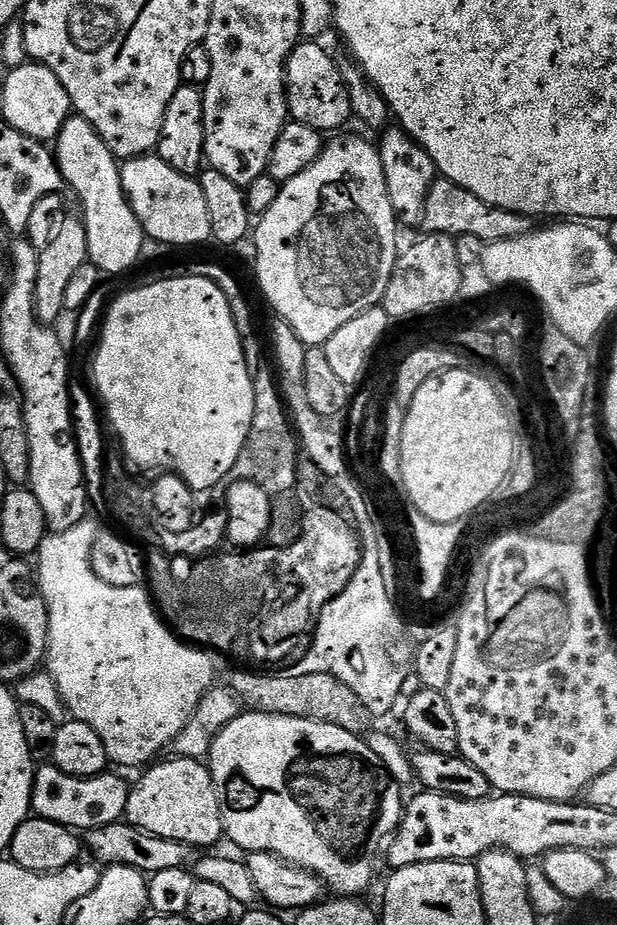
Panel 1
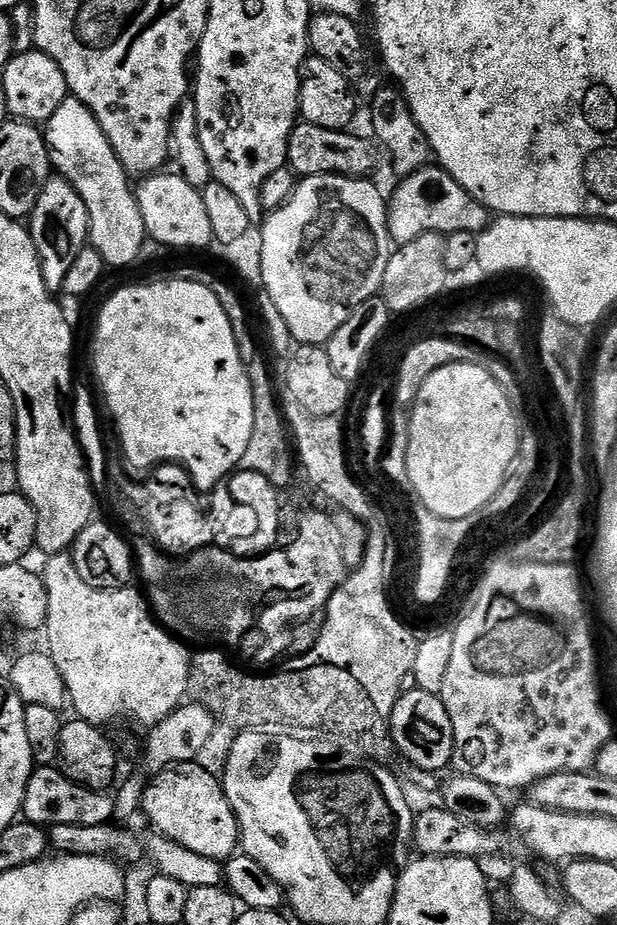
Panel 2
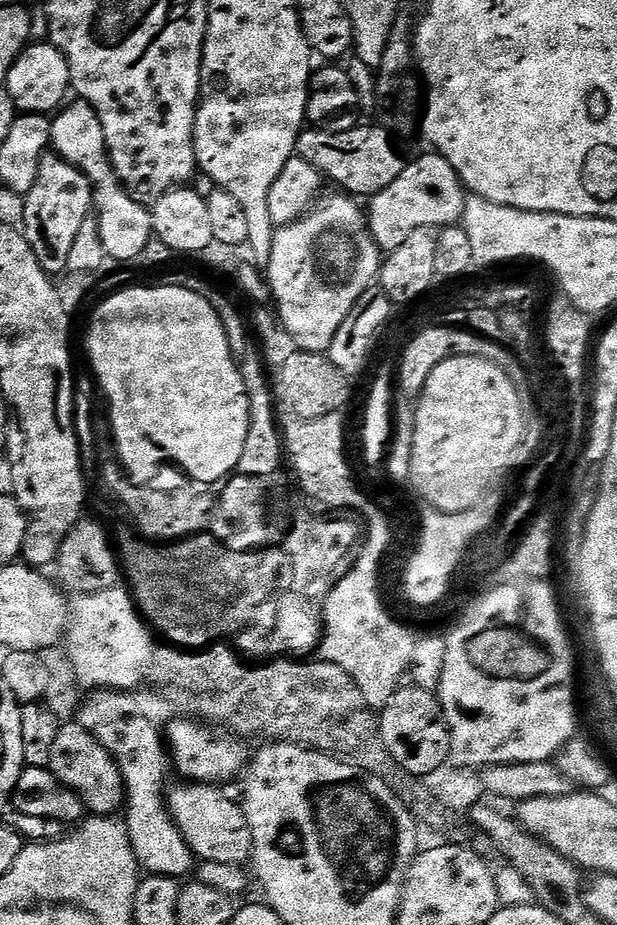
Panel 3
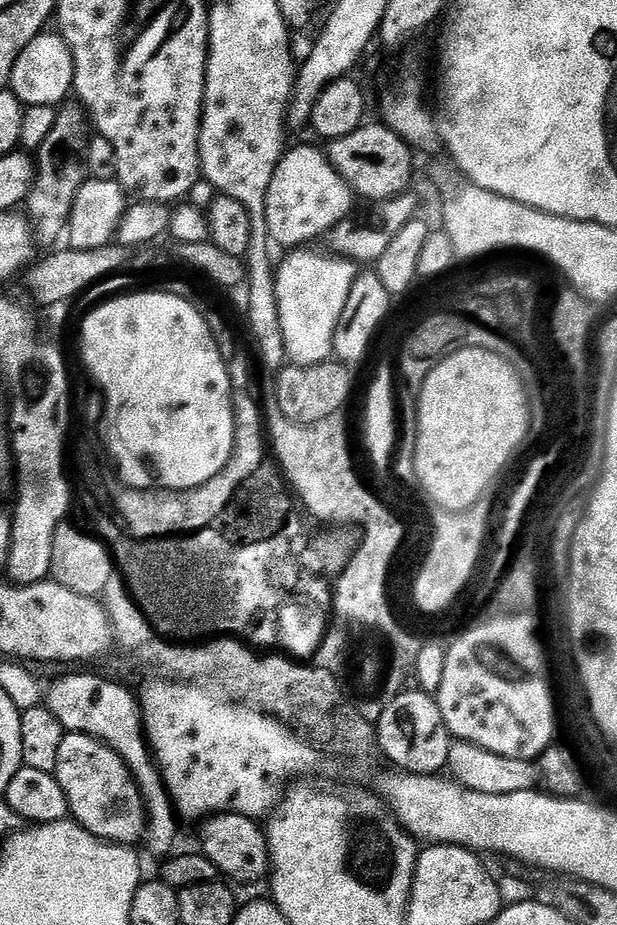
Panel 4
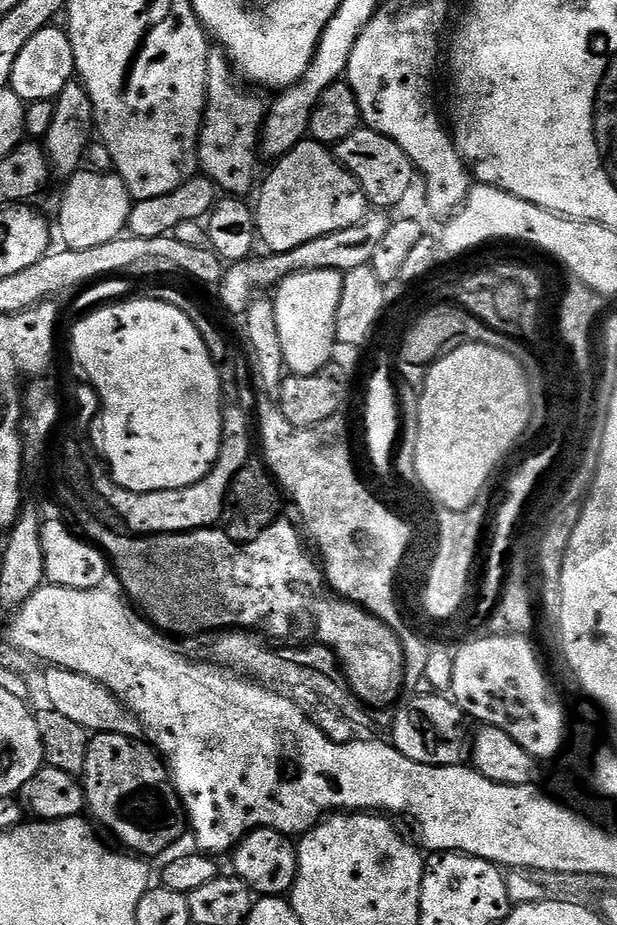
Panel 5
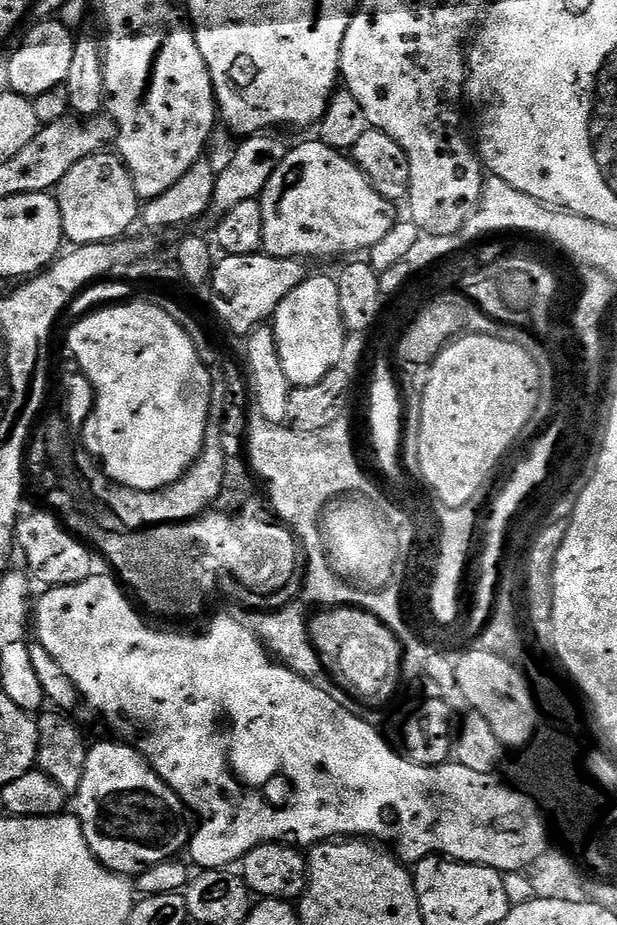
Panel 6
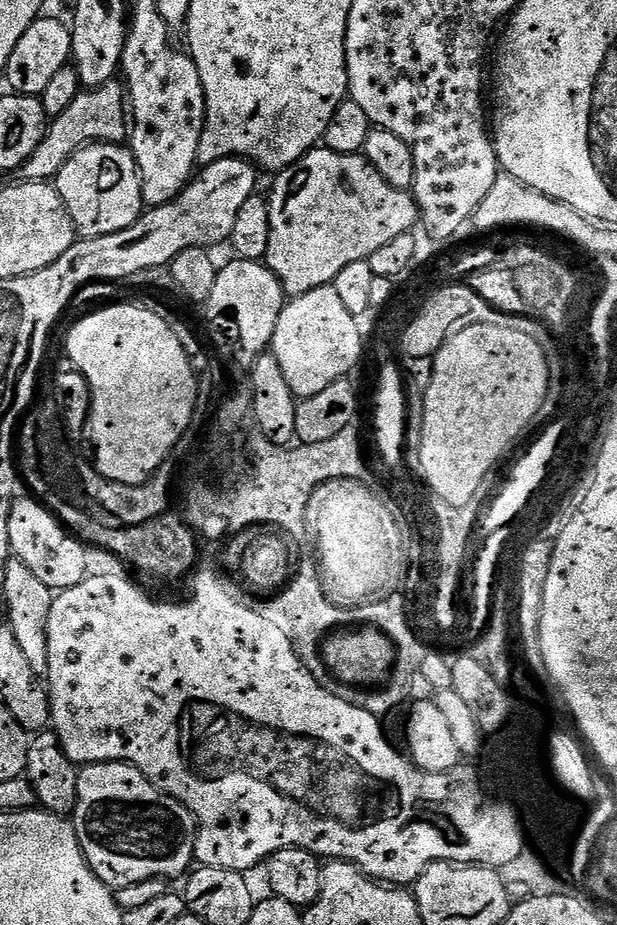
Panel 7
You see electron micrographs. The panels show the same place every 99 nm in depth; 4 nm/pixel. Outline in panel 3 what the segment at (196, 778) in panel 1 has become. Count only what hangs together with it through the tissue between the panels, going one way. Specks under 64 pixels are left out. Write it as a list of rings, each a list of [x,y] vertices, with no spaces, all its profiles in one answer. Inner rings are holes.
[[[180,782],[176,789],[167,793],[168,809],[172,821],[178,826],[182,838],[190,846],[192,855],[201,861],[226,862],[227,864],[247,865],[252,858],[252,831],[243,807],[236,804],[221,789],[214,784],[198,784],[195,782]]]

